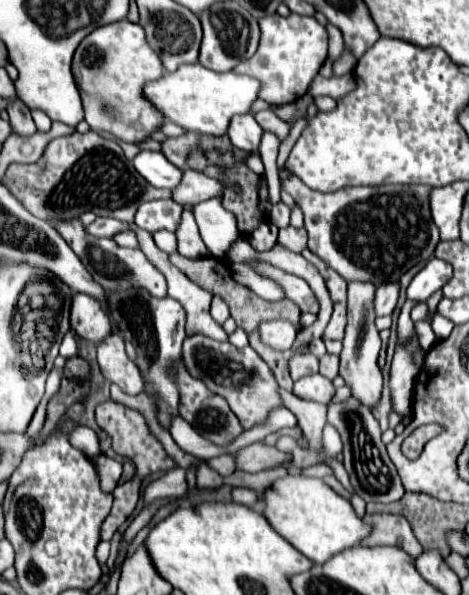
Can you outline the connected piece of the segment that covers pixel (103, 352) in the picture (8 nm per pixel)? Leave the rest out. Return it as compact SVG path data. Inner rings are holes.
M112 334L98 348L98 364L106 380L118 384L126 394L136 396L142 392L142 378L138 378L138 368L124 352L124 340L120 334Z

